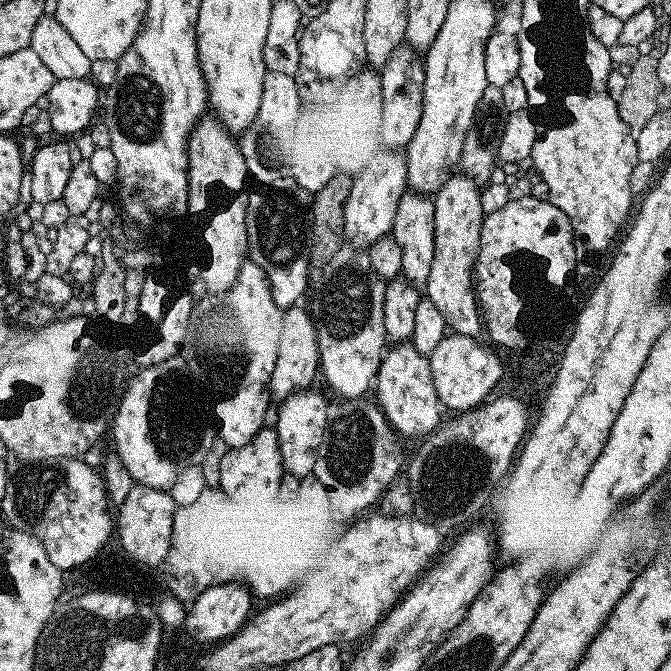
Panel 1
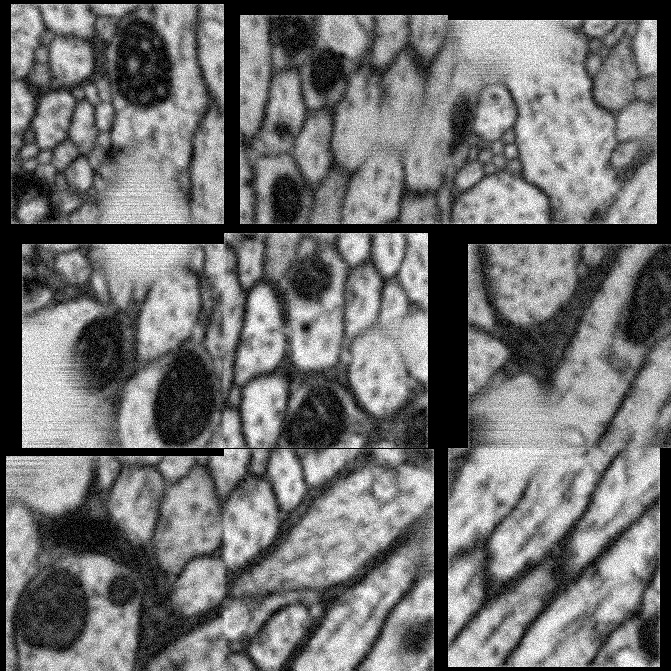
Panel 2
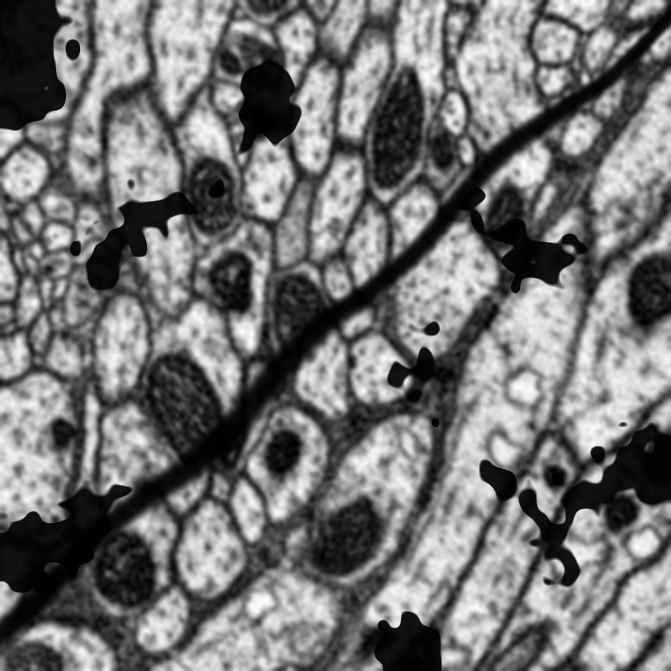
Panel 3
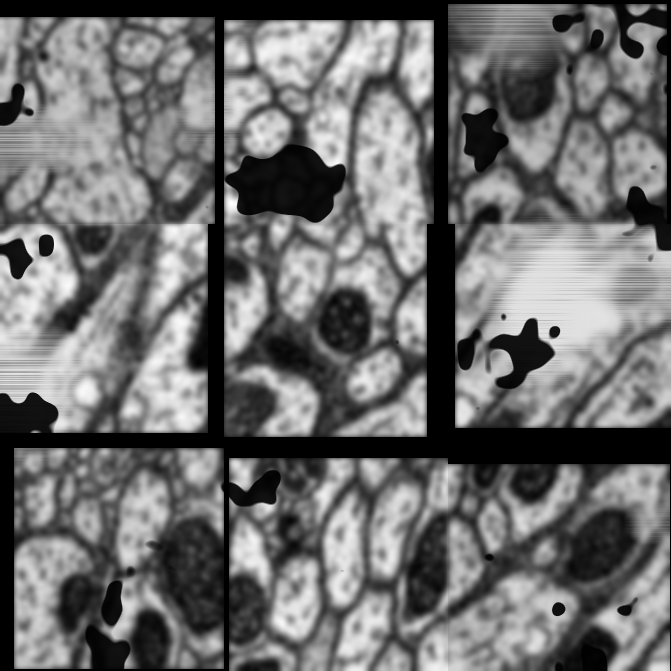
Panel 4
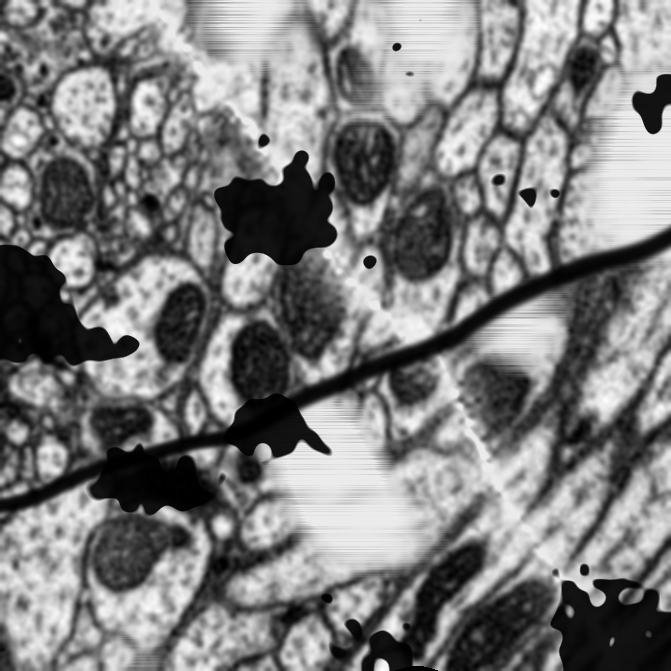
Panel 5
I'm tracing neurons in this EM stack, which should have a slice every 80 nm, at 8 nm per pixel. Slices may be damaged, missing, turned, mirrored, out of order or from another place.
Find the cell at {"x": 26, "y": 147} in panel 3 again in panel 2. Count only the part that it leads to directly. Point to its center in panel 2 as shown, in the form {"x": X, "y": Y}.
{"x": 71, "y": 60}

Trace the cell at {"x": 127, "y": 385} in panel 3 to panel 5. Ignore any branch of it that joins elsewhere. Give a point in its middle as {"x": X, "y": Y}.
{"x": 254, "y": 258}

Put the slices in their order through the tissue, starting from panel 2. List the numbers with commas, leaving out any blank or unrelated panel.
2, 1, 5, 4, 3

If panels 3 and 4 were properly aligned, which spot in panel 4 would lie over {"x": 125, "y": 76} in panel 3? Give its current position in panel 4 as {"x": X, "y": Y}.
{"x": 381, "y": 45}

